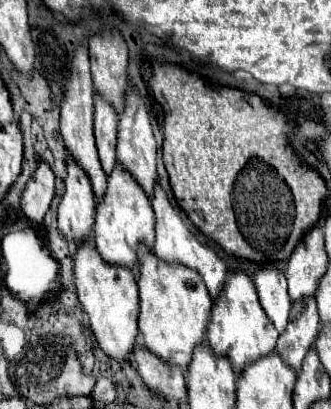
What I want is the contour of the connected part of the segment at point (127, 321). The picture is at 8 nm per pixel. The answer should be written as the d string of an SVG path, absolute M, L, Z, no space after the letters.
M83 243L77 247L75 261L73 261L73 273L75 273L75 285L79 301L89 315L91 331L103 349L103 353L115 361L115 363L129 363L131 353L137 347L139 337L139 291L137 281L129 269L111 267L107 265L99 253L93 249L93 245Z

